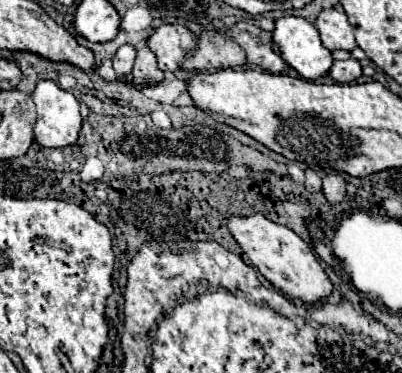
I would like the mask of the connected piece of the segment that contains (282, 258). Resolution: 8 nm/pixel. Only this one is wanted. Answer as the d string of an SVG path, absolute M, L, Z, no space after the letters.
M258 213L252 217L230 217L228 227L254 267L258 267L258 271L282 293L304 303L316 303L332 293L334 285L318 263L314 251L286 225L278 225Z

